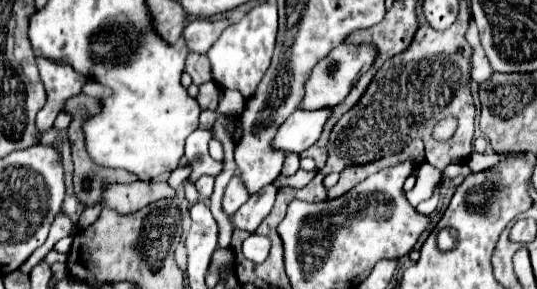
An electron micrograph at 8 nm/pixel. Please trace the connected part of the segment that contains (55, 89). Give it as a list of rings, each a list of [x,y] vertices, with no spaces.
[[[42,57],[36,59],[36,65],[40,69],[40,77],[48,95],[44,109],[36,115],[36,133],[38,137],[42,137],[52,127],[58,113],[62,111],[64,101],[80,93],[82,83],[88,79],[84,79],[84,75],[74,71],[70,65],[60,65]]]

